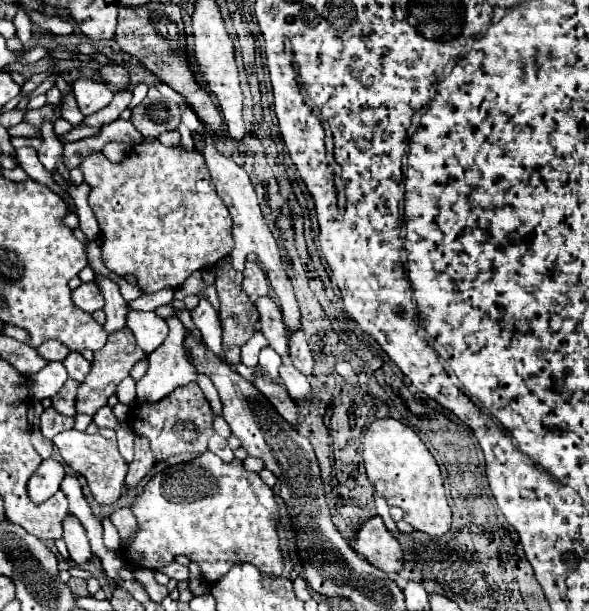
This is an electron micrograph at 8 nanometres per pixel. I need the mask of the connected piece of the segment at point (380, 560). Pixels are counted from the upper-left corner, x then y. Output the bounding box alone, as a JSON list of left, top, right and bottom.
[350,516,402,574]

